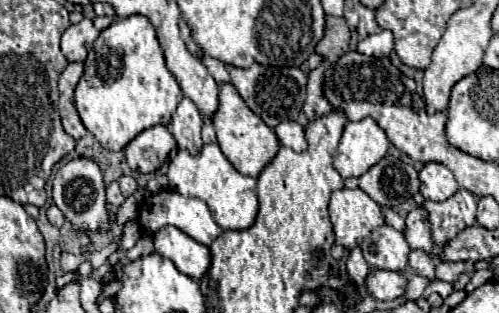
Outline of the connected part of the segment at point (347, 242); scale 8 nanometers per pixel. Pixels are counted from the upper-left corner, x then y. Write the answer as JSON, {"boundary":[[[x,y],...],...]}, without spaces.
{"boundary":[[[342,188],[332,192],[328,210],[336,244],[346,250],[358,246],[364,236],[384,224],[380,206],[360,188]]]}

